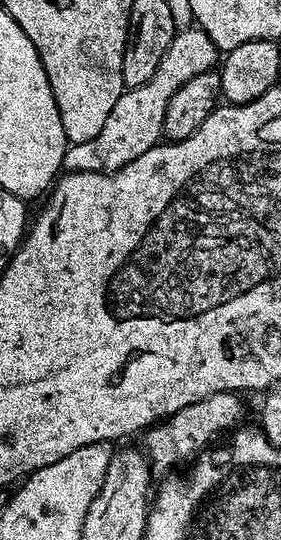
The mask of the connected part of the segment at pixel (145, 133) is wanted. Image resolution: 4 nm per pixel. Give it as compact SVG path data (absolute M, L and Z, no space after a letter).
M194 25L178 30L174 35L167 53L159 61L159 69L155 69L155 77L147 81L147 85L130 87L121 92L119 101L115 101L115 109L107 117L103 129L91 141L75 143L65 148L66 172L71 171L103 171L112 173L123 169L135 157L143 157L147 149L162 142L165 130L165 110L179 85L191 81L195 73L214 70L219 63L217 46L207 37L207 33Z

